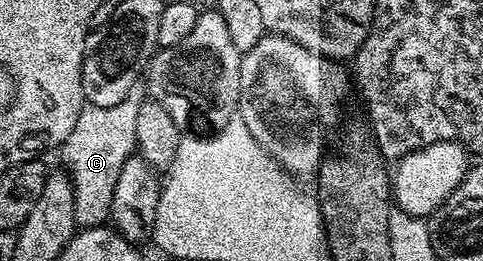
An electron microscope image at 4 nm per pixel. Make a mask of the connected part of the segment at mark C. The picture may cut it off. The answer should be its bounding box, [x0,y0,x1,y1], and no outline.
[59,85,147,227]

